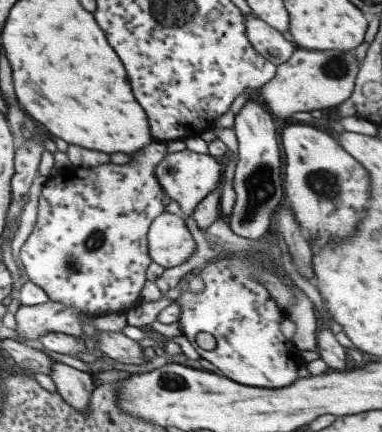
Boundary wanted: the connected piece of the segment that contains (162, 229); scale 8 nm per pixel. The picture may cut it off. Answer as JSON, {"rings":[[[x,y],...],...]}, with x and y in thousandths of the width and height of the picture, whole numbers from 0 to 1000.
{"rings":[[[421,493],[385,535],[385,588],[395,606],[429,623],[482,609],[510,581],[503,553],[471,498]]]}

